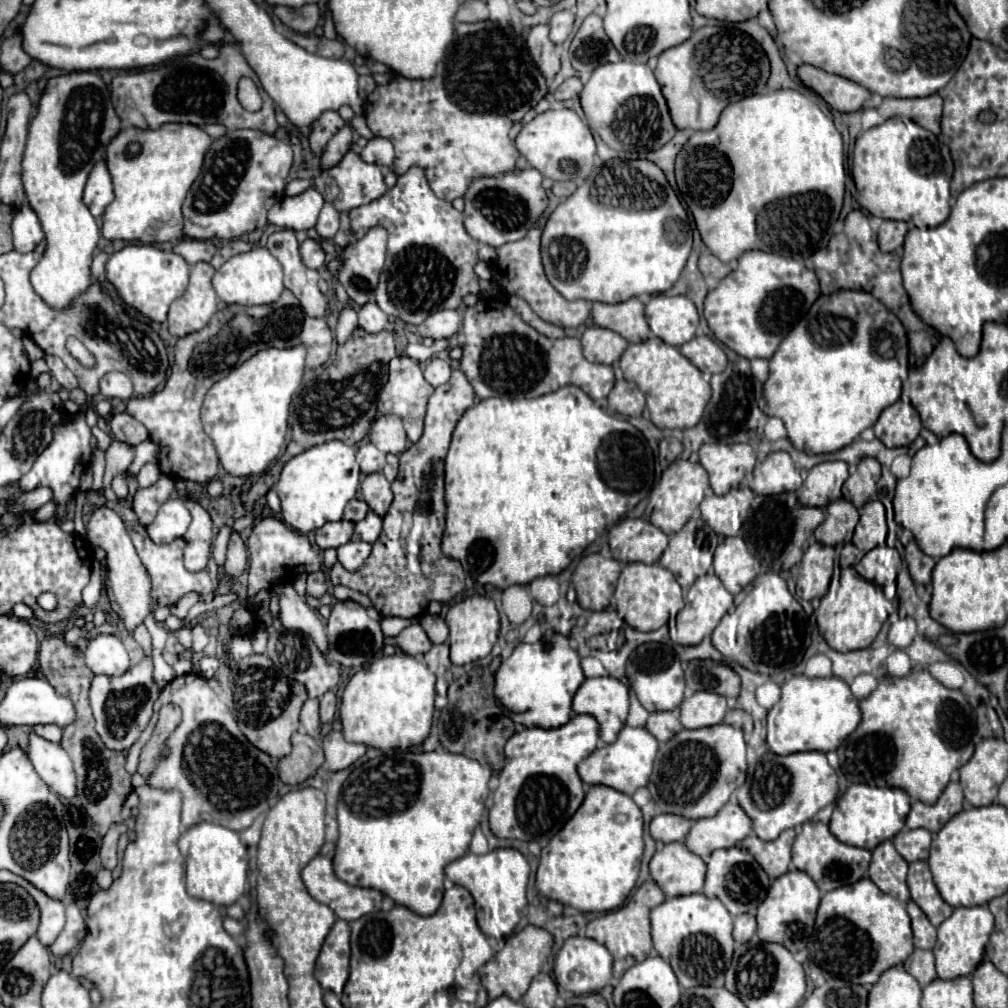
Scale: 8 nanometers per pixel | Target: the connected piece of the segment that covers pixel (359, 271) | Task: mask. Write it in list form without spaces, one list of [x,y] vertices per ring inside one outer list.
[[[374,226],[356,244],[352,244],[352,250],[336,252],[342,260],[338,282],[346,288],[350,300],[358,306],[374,302],[374,290],[384,266],[386,242],[388,232],[380,226]]]

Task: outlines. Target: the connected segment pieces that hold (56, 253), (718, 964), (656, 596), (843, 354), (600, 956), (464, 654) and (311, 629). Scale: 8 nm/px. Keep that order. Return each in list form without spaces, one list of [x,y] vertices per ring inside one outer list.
[[[72,72],[64,76],[54,76],[48,80],[38,102],[38,112],[28,128],[26,152],[22,158],[22,180],[24,180],[28,202],[32,210],[40,216],[40,222],[46,234],[46,244],[48,244],[44,250],[44,258],[32,270],[30,280],[32,280],[34,290],[52,308],[66,308],[90,284],[92,252],[98,244],[100,230],[94,216],[82,202],[82,194],[84,194],[84,186],[86,186],[90,170],[94,168],[96,162],[100,162],[106,156],[106,146],[118,132],[120,132],[120,118],[116,110],[112,108],[108,86],[98,74]]]
[[[704,894],[668,898],[650,912],[650,920],[654,948],[672,966],[682,988],[724,986],[724,970],[734,954],[734,918],[720,900],[710,900]]]
[[[642,562],[626,564],[620,572],[620,578],[618,578],[618,592],[620,592],[620,582],[622,582],[624,592],[628,596],[628,610],[626,610],[624,622],[640,632],[658,630],[660,626],[664,626],[668,622],[672,606],[674,606],[674,612],[678,612],[684,606],[680,584],[672,576],[672,572],[668,572],[658,562],[656,564],[642,564]]]
[[[838,290],[830,296],[820,296],[804,318],[806,320],[800,320],[800,324],[792,328],[770,358],[770,376],[764,384],[766,414],[784,422],[794,448],[828,454],[848,446],[864,428],[876,422],[876,416],[880,416],[888,404],[900,398],[900,384],[908,378],[908,340],[900,320],[872,294],[860,290]]]
[[[570,936],[554,960],[554,978],[556,984],[564,990],[570,990],[574,994],[588,994],[602,990],[610,978],[612,978],[612,954],[606,950],[606,946],[598,944],[592,938],[580,938]]]
[[[470,596],[460,604],[454,604],[446,614],[446,624],[450,628],[450,660],[454,664],[470,664],[492,652],[492,646],[498,638],[500,616],[494,606],[494,600],[488,596]]]
[[[278,584],[274,586],[274,592],[280,594],[280,622],[282,626],[290,626],[292,630],[300,630],[308,634],[318,650],[326,654],[328,640],[326,640],[326,628],[322,620],[316,616],[316,612],[306,604],[304,598],[296,594],[296,590],[290,584]]]

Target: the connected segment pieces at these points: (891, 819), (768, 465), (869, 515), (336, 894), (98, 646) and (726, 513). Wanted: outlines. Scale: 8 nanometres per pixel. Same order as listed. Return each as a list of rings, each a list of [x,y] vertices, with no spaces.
[[[852,784],[844,796],[836,802],[830,820],[832,834],[844,842],[858,848],[874,850],[880,842],[894,838],[906,824],[910,812],[910,798],[900,788],[872,788],[868,784]]]
[[[772,452],[752,472],[750,488],[756,494],[794,492],[802,486],[802,476],[788,452]]]
[[[872,500],[864,508],[860,508],[860,518],[854,530],[852,542],[862,552],[868,552],[876,546],[886,545],[887,532],[884,504],[880,500]]]
[[[318,854],[316,858],[312,858],[308,862],[308,866],[302,870],[302,880],[310,892],[312,898],[316,898],[318,902],[322,904],[328,904],[338,918],[350,922],[350,920],[358,920],[360,916],[368,914],[368,912],[374,912],[374,910],[380,910],[380,900],[382,900],[382,894],[378,890],[372,890],[372,888],[360,888],[360,886],[350,886],[342,880],[336,878],[334,874],[334,868],[332,868],[332,858],[328,856],[322,856]]]
[[[98,634],[94,636],[86,650],[86,666],[94,674],[106,674],[106,676],[122,676],[130,668],[128,652],[124,650],[124,644],[110,634]]]
[[[740,484],[724,496],[704,498],[700,504],[702,520],[720,536],[736,536],[754,500],[754,492]]]

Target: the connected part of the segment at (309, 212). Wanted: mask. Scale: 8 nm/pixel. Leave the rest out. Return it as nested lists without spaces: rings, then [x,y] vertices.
[[[306,190],[298,196],[280,200],[278,208],[274,204],[268,210],[268,222],[280,228],[308,230],[308,228],[314,228],[322,204],[324,204],[324,198],[316,190]]]

